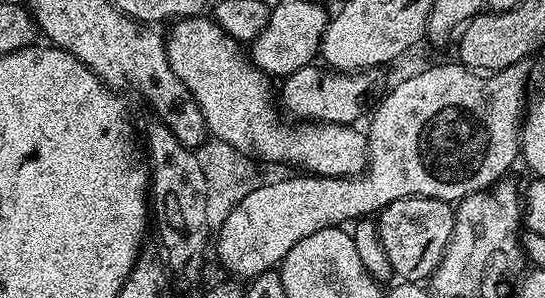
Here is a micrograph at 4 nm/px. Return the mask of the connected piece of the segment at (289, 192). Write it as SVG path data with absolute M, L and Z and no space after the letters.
M461 63L454 65L430 65L427 69L422 69L419 73L414 73L411 77L406 77L382 102L378 105L378 110L374 113L374 118L370 121L368 128L369 138L369 160L365 169L358 176L351 177L321 177L315 175L300 175L302 177L286 177L283 181L272 181L268 185L257 184L250 194L244 196L240 202L236 203L231 214L224 219L221 226L216 229L218 235L218 261L227 269L235 278L243 277L249 279L260 275L264 271L281 266L282 260L300 243L300 239L308 239L308 235L316 235L316 231L321 229L332 229L335 227L345 226L347 223L353 223L359 217L367 217L377 214L385 205L391 205L396 199L401 197L431 197L457 203L463 197L489 190L495 183L503 180L506 173L517 162L520 157L520 134L522 131L522 119L524 110L528 105L528 96L526 97L526 65L519 63L510 65L506 69L497 71L475 71L466 68Z

